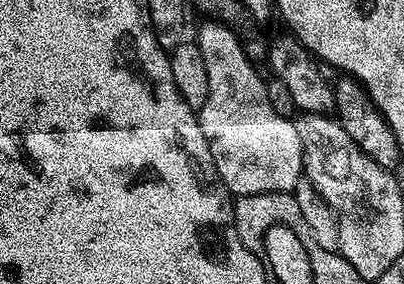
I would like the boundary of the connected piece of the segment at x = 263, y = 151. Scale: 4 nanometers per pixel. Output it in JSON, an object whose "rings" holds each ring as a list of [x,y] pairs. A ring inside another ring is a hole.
{"rings":[[[209,21],[203,22],[203,27],[199,29],[196,42],[200,53],[204,53],[204,65],[208,68],[208,101],[204,101],[202,110],[197,112],[198,124],[204,133],[204,137],[208,141],[208,149],[214,158],[214,168],[216,173],[222,179],[222,183],[231,196],[237,197],[240,195],[259,195],[260,193],[276,193],[284,191],[287,193],[293,192],[298,180],[303,178],[304,172],[302,169],[302,150],[300,149],[300,133],[298,132],[298,124],[294,119],[285,119],[280,117],[280,113],[276,113],[276,109],[272,109],[272,105],[268,101],[268,93],[266,92],[266,83],[264,79],[258,76],[256,68],[250,64],[250,59],[246,56],[246,51],[242,48],[243,40],[234,32],[230,31],[224,25],[212,23]]]}

